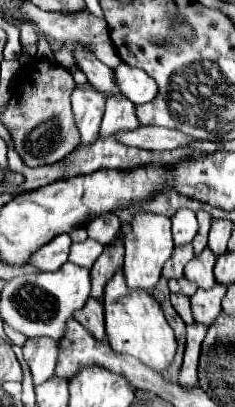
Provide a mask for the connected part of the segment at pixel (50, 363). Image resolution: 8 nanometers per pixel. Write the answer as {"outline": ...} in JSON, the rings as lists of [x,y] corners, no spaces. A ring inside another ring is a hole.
{"outline":[[[27,339],[23,345],[23,357],[31,369],[33,385],[41,385],[53,377],[59,343],[53,339]]]}

